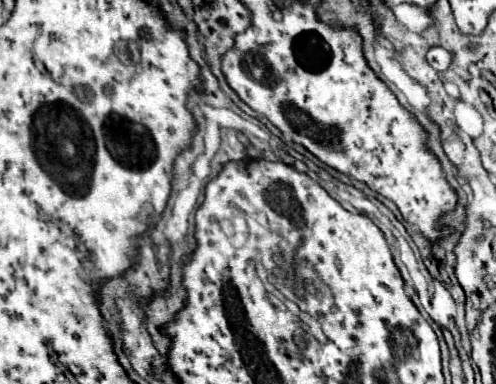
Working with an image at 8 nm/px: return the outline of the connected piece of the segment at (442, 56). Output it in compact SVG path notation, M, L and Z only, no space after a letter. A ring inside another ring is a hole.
M434 45L434 47L430 47L430 51L426 53L426 61L428 61L436 71L444 71L444 69L448 69L448 65L452 63L452 53L446 51L446 49L440 47L440 45Z

